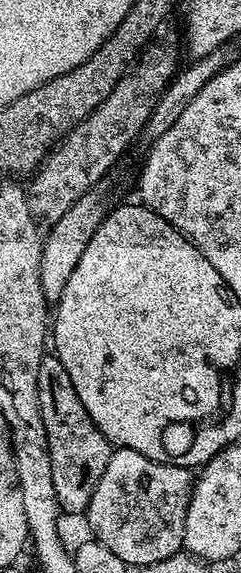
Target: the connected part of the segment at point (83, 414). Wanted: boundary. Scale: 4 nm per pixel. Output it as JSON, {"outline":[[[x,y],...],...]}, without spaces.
{"outline":[[[52,352],[45,353],[42,364],[38,364],[38,408],[42,412],[42,424],[46,428],[48,443],[50,444],[50,468],[54,472],[54,496],[58,496],[58,504],[65,515],[83,515],[90,504],[90,496],[94,496],[94,488],[98,484],[98,480],[102,480],[102,472],[106,472],[106,464],[110,460],[114,447],[106,436],[102,436],[102,432],[94,424],[94,420],[90,420],[90,412],[86,412],[82,400],[78,400],[78,391],[74,388],[73,382],[70,381],[70,372],[66,372],[66,367],[62,365],[62,360],[58,360],[55,353]]]}

